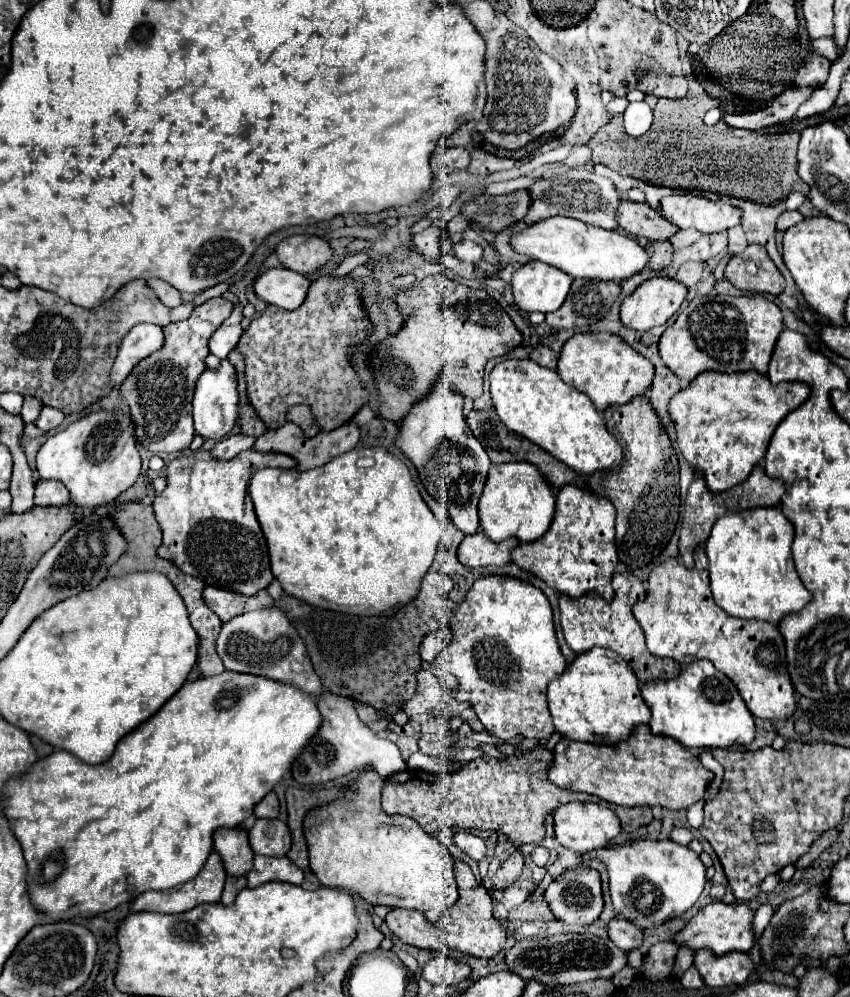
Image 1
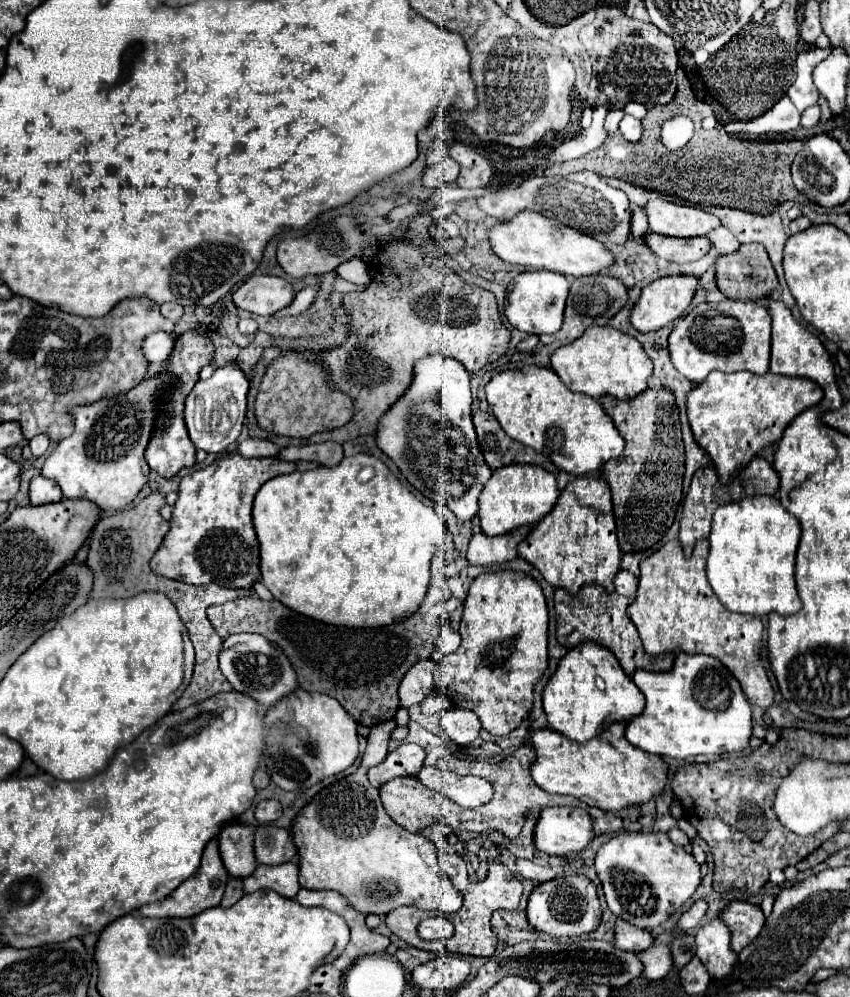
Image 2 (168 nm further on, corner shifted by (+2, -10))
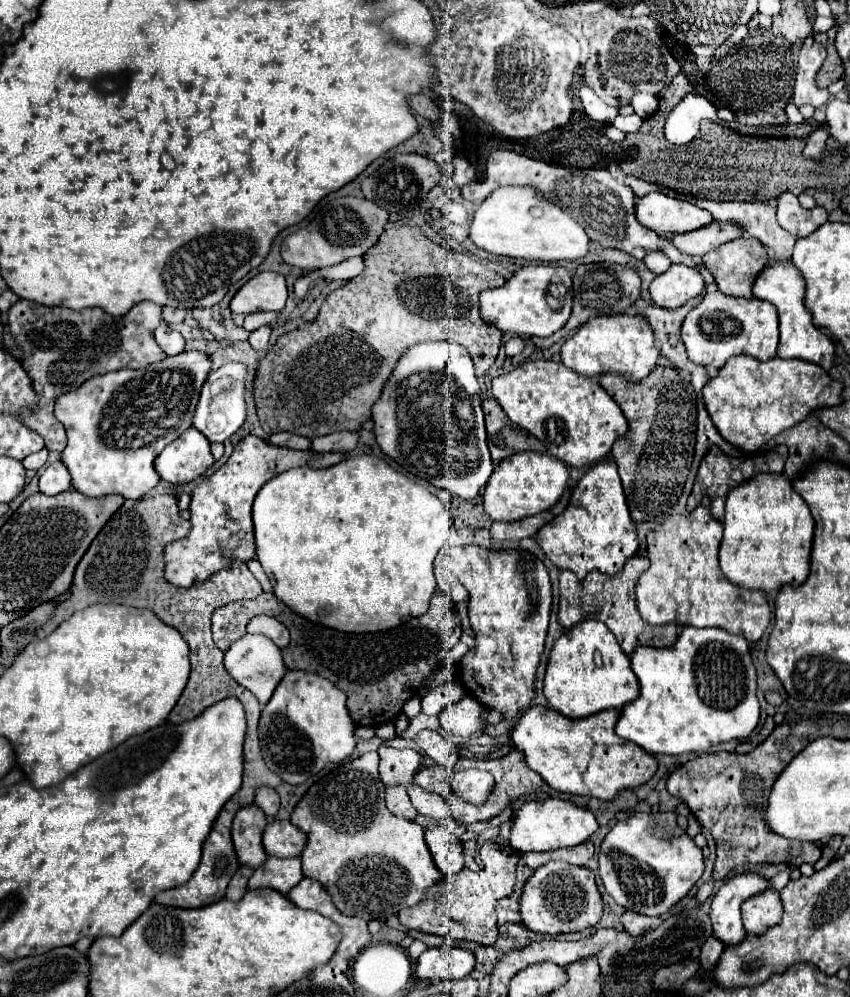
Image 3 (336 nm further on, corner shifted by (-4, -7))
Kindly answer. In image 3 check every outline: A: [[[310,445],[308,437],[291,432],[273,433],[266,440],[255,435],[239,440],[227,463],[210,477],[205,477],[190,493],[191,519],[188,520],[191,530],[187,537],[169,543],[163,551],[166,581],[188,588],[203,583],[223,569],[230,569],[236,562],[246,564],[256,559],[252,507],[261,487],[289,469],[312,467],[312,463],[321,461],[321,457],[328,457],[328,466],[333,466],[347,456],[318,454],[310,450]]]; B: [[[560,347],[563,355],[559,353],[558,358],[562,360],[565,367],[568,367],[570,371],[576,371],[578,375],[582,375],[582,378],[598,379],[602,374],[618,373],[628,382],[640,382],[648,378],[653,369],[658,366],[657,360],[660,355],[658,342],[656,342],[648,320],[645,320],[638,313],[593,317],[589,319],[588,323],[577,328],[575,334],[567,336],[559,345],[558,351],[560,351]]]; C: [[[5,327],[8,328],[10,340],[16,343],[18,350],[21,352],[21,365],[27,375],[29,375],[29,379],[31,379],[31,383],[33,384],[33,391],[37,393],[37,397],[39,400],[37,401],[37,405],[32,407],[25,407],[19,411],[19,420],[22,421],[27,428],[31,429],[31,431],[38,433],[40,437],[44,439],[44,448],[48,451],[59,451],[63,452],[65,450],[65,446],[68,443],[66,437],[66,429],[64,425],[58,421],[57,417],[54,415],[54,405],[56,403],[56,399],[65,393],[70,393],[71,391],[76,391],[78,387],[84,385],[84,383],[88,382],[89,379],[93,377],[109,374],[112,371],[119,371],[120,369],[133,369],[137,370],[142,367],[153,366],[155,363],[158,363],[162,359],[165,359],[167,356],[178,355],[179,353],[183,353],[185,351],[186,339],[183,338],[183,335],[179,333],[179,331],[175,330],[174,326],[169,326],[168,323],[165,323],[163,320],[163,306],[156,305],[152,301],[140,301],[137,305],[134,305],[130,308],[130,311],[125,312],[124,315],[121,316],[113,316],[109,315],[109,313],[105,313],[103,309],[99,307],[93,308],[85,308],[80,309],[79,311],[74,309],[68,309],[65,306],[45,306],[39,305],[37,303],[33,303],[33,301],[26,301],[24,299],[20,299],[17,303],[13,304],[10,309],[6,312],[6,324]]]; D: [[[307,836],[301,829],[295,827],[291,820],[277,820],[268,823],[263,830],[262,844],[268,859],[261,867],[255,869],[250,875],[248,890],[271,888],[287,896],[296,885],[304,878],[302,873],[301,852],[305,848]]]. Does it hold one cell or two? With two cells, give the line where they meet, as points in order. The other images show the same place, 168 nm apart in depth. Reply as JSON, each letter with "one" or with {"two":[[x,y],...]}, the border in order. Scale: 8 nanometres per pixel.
{"A":{"two":[[265,441],[277,446],[309,450]]},"B":"one","C":{"two":[[163,322],[154,329],[153,338],[156,344],[168,355]]},"D":{"two":[[268,856],[284,857],[299,856]]}}

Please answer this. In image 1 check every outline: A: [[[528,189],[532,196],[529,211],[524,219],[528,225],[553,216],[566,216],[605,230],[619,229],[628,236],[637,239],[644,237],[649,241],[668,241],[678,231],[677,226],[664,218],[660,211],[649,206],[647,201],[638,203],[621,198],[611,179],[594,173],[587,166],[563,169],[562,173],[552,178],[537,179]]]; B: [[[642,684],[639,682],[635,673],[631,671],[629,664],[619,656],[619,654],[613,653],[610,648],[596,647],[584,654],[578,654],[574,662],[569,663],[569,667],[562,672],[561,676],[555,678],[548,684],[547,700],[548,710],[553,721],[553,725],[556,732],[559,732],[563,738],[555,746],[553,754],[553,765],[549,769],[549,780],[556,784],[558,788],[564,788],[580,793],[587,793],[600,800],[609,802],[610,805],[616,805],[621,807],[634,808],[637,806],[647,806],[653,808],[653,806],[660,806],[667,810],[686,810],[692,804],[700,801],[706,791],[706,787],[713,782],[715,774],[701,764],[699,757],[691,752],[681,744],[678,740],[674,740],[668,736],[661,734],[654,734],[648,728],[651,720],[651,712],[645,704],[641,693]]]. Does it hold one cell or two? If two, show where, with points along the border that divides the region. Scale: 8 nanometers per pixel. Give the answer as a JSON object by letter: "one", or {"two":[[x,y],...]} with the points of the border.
{"A":{"two":[[621,198],[615,211],[615,221],[619,228]]},"B":{"two":[[647,725],[641,723],[627,739],[613,745],[563,738]]}}

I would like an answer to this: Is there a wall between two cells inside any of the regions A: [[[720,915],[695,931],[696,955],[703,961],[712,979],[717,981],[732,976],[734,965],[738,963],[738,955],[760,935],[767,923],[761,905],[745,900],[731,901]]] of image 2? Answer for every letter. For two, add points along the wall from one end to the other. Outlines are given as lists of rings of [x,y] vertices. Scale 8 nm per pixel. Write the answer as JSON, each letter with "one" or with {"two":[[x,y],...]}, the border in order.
{"A":{"two":[[721,916],[730,929],[730,946],[738,954]]}}

